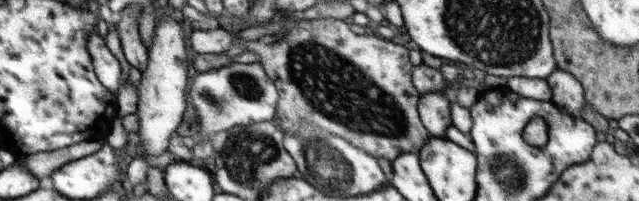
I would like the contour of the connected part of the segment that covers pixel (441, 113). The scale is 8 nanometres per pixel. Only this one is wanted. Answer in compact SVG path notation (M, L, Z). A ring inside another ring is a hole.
M440 92L421 95L417 106L423 126L432 137L445 138L448 126L452 125L450 100Z

